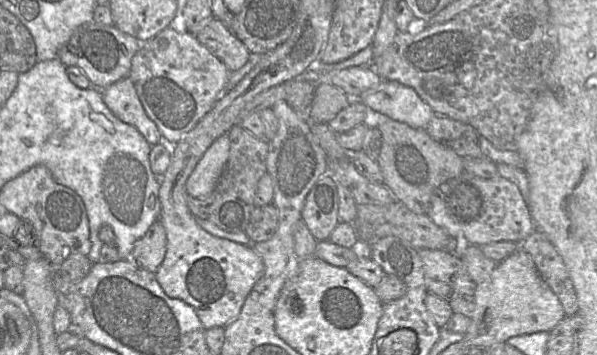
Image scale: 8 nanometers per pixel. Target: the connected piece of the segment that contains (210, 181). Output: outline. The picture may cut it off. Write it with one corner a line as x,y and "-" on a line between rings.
228,134
218,137
206,150
186,181
186,193
194,198
206,198
216,187
229,157

